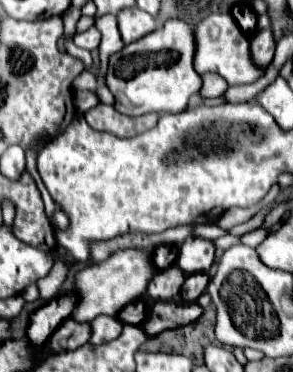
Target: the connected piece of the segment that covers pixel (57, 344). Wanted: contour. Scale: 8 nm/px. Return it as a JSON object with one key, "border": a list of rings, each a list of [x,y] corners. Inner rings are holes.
{"border":[[[66,317],[60,327],[50,335],[48,347],[52,353],[60,353],[66,349],[82,347],[90,341],[90,323],[74,323],[74,319]]]}

